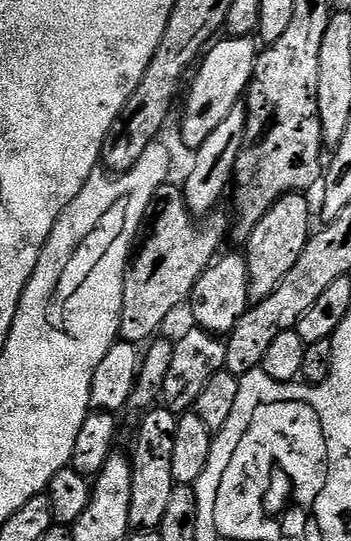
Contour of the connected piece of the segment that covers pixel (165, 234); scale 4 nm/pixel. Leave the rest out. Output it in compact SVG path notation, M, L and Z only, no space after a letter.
M165 185L158 188L156 196L152 198L152 206L142 231L142 238L128 264L128 272L124 275L119 338L125 343L147 344L157 334L155 331L171 317L172 311L178 310L183 303L185 306L191 300L192 290L198 277L202 277L204 270L212 266L221 250L219 247L224 243L224 235L226 239L230 231L229 216L227 219L226 216L220 215L221 213L213 213L203 221L197 221L188 212L183 190L179 186L172 186Z

